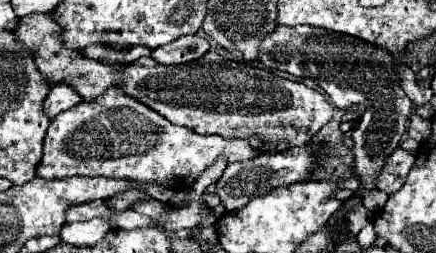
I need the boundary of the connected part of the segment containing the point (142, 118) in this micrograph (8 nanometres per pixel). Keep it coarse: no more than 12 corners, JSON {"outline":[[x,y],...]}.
{"outline":[[118,87],[50,121],[36,175],[186,191],[242,141],[172,125]]}

